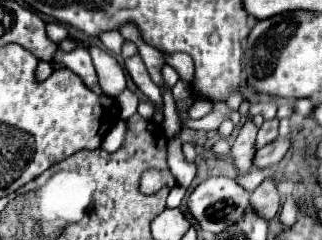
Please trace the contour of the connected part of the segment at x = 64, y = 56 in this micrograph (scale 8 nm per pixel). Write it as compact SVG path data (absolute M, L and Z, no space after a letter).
M75 49L75 51L55 51L55 55L53 55L53 61L55 63L59 63L59 65L63 65L63 67L69 67L71 71L75 71L83 81L85 81L85 85L91 89L91 91L95 91L95 93L103 93L101 91L101 87L99 87L99 83L97 83L97 73L95 73L95 67L93 67L93 63L91 63L91 55L89 55L89 51L85 51L85 49Z

